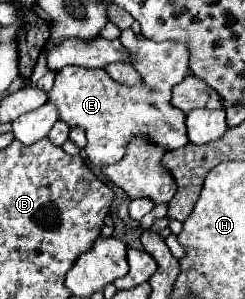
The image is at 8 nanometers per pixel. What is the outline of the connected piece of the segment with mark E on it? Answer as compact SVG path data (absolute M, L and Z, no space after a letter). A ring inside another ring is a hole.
M131 28L122 31L120 37L128 37L128 51L134 55L134 69L142 75L144 85L120 85L106 75L104 69L64 67L56 71L54 87L50 91L50 103L56 105L58 115L70 127L78 125L86 131L88 145L84 147L86 159L94 165L110 165L120 161L126 143L142 133L152 143L164 149L178 149L188 143L188 133L180 109L170 105L170 91L188 75L188 53L182 43L174 41L150 41L138 39Z

